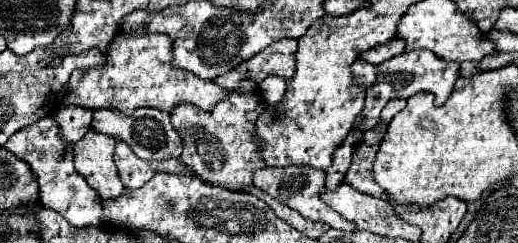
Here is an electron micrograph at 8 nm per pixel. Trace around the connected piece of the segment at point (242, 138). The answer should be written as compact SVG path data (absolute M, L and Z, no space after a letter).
M231 94L227 100L219 102L211 112L199 110L191 104L181 104L171 112L171 124L179 132L183 140L183 154L179 160L191 170L193 176L203 182L227 188L227 190L243 190L251 186L253 172L263 168L259 162L259 146L253 142L253 124L257 116L263 112L265 102L253 94Z

